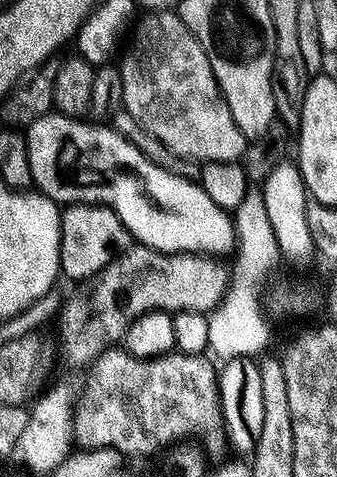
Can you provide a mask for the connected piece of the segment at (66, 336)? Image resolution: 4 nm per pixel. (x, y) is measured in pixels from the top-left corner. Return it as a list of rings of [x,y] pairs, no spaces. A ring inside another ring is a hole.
[[[132,244],[131,248],[114,257],[97,275],[78,282],[74,286],[75,290],[66,294],[63,308],[57,317],[57,345],[61,350],[62,364],[64,361],[67,365],[90,366],[106,349],[118,346],[132,323],[146,313],[162,311],[174,315],[181,311],[197,311],[210,314],[222,303],[227,293],[229,269],[219,261],[222,260],[202,253],[160,253],[148,245]]]

